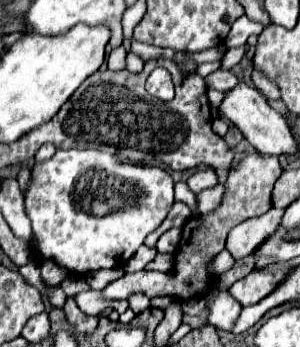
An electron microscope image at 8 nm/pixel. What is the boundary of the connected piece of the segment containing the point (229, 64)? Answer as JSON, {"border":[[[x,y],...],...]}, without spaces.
{"border":[[[240,46],[237,48],[229,48],[225,55],[222,57],[222,63],[220,69],[230,70],[236,64],[241,61],[241,57],[244,57],[245,47]]]}

